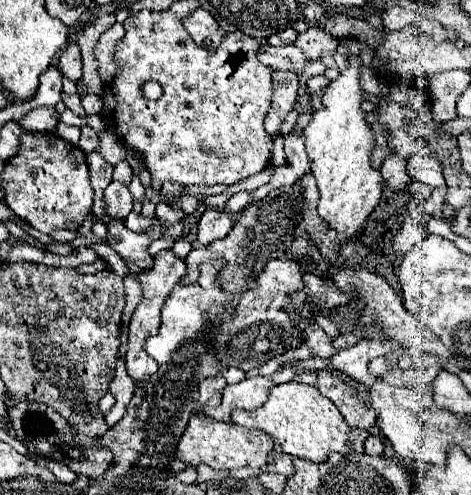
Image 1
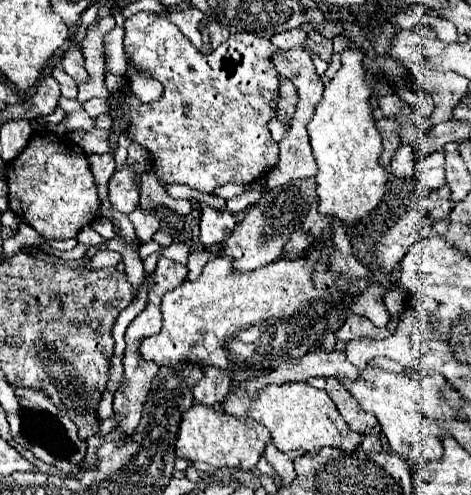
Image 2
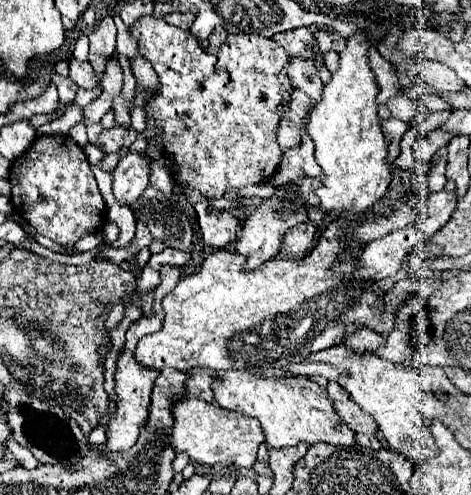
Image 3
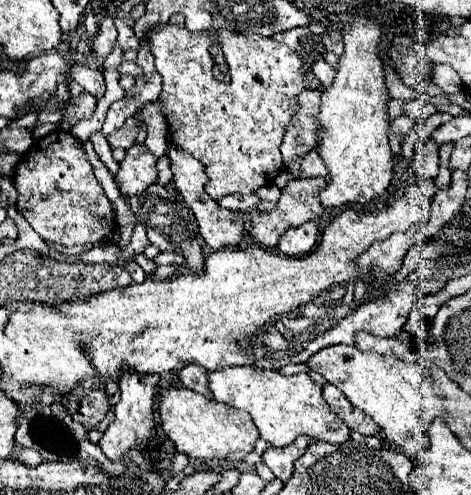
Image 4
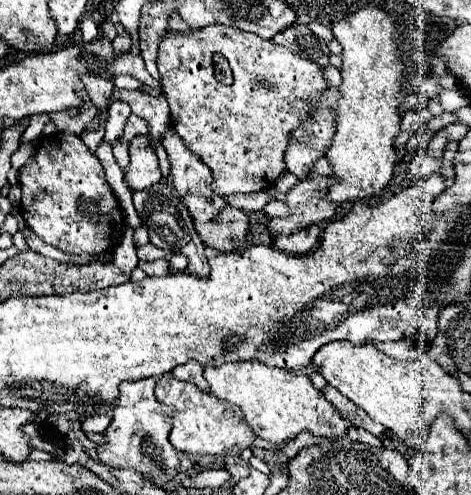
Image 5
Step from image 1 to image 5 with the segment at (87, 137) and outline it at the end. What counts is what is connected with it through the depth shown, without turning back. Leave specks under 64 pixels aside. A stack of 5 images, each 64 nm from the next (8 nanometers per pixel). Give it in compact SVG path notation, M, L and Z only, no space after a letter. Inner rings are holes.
M132 114L130 118L128 118L128 122L126 122L126 126L124 126L124 132L122 132L122 136L118 136L118 140L122 140L122 142L130 142L130 140L134 140L136 136L140 136L140 134L148 134L148 124L142 120L142 118L138 118L136 114Z

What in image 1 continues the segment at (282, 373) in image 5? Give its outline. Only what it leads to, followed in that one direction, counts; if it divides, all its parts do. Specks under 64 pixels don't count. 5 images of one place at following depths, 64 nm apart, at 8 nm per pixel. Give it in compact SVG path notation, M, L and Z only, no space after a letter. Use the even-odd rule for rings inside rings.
M286 382L282 386L274 386L266 404L262 404L254 412L234 410L232 418L240 426L256 428L276 438L286 454L310 462L324 462L332 452L362 454L364 440L370 436L370 432L364 428L348 426L340 416L338 408L326 396L320 396L320 392L314 386L298 382Z

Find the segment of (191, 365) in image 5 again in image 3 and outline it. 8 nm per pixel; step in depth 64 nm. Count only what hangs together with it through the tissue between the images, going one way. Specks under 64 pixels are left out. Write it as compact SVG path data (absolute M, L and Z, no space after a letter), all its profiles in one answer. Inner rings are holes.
M188 370L188 392L206 400L206 402L214 402L214 392L212 392L212 382L218 378L220 372L212 372L212 370Z

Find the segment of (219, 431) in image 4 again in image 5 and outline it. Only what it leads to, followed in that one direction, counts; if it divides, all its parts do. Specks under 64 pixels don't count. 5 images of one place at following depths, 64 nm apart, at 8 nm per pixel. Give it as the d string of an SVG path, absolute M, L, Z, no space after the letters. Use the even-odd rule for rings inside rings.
M162 376L156 384L155 395L159 402L174 406L170 442L176 450L186 454L212 454L212 456L238 456L254 442L254 432L244 424L244 414L232 404L218 400L212 394L204 394L190 382L180 382L172 376Z

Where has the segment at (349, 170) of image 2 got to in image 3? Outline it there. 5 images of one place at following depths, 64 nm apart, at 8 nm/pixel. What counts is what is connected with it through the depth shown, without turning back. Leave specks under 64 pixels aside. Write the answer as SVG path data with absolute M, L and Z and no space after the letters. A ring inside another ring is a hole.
M360 32L348 38L348 46L340 54L340 68L332 74L330 82L324 84L322 102L314 106L310 112L310 120L306 124L306 130L314 142L316 148L316 162L320 164L324 176L320 178L322 188L316 190L316 196L320 198L320 208L324 212L346 212L346 214L362 214L368 208L372 208L388 190L390 184L390 166L386 164L386 142L380 130L380 118L378 118L378 84L374 78L374 72L368 66L368 34Z

